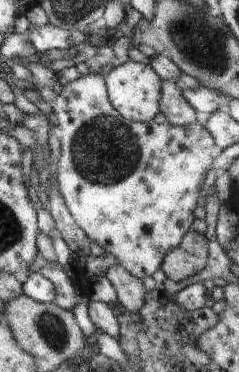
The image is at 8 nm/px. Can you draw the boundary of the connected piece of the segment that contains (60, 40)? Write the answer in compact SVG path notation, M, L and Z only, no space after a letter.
M47 22L42 28L33 26L30 24L28 34L29 40L33 45L33 48L44 55L49 50L69 50L76 45L81 45L81 40L88 37L87 31L65 30L65 28L59 28L53 26L51 22Z

